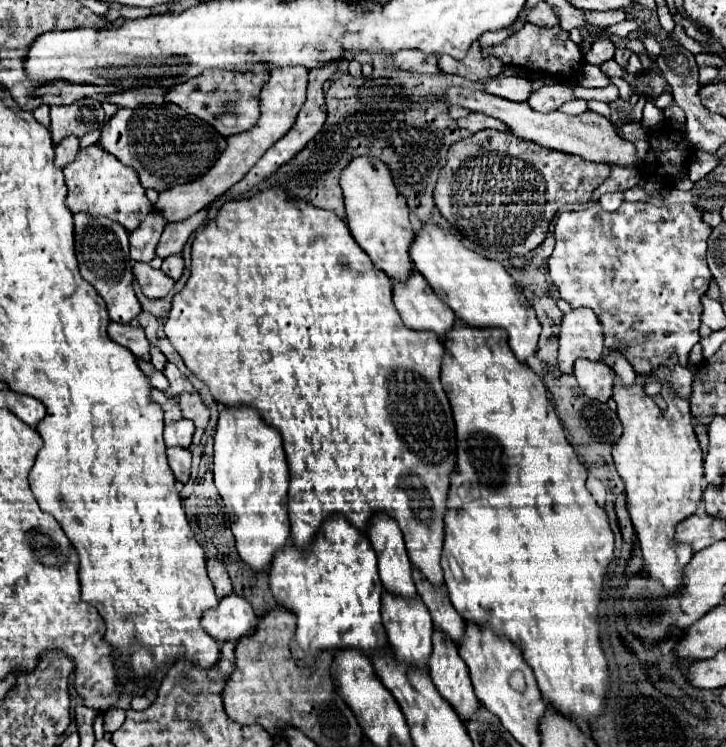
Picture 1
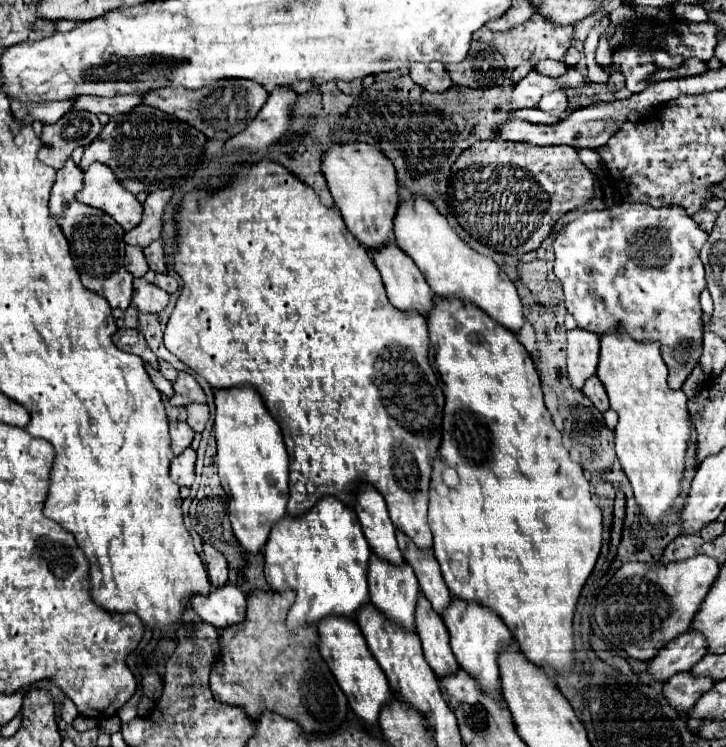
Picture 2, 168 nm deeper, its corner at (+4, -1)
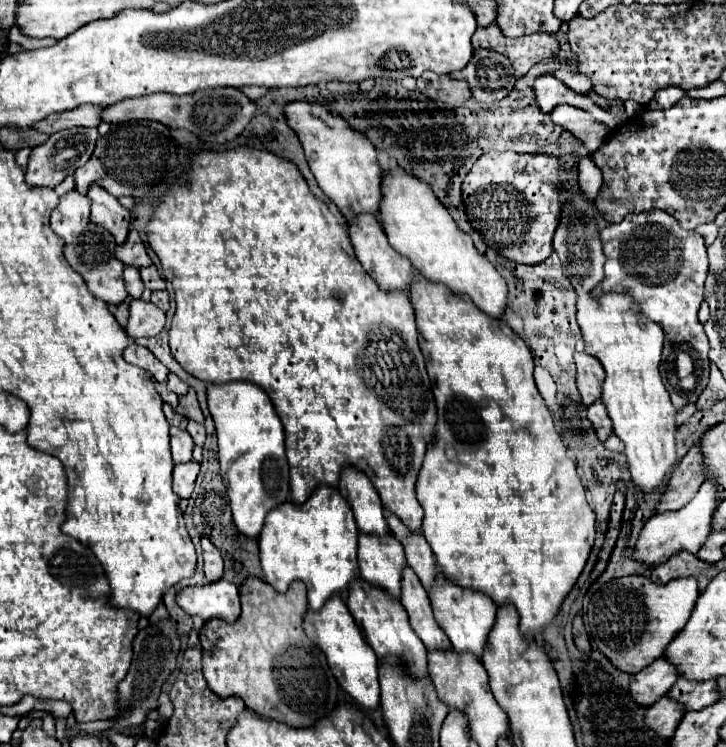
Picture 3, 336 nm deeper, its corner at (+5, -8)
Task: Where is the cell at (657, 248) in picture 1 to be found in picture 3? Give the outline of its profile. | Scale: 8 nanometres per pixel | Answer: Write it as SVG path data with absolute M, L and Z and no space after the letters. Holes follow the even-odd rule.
M655 210L627 214L627 218L623 218L621 222L609 224L605 230L601 230L601 242L603 252L607 256L605 280L593 290L593 294L601 296L603 292L631 292L635 296L635 300L641 306L641 312L665 330L661 378L667 392L671 394L673 406L681 410L685 404L695 404L709 382L709 358L707 358L709 340L703 332L703 324L697 320L697 310L699 304L703 302L703 282L707 278L705 240L693 230L683 230L673 216Z

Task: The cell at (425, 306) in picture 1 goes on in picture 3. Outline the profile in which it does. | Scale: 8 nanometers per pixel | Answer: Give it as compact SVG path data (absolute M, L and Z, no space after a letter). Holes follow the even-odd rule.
M355 216L353 220L345 220L345 224L347 224L347 232L349 232L349 238L351 238L357 260L367 270L367 274L379 284L379 288L407 292L411 276L413 276L411 262L389 246L387 236L381 228L381 222L375 216Z

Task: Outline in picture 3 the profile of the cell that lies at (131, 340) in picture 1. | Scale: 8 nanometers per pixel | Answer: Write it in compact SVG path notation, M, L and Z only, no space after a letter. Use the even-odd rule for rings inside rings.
M131 342L131 344L125 348L123 356L125 356L125 360L127 360L129 364L139 366L139 368L151 372L153 378L155 378L157 382L167 382L169 370L167 370L167 368L165 368L165 366L145 348L145 346L139 346L139 344Z

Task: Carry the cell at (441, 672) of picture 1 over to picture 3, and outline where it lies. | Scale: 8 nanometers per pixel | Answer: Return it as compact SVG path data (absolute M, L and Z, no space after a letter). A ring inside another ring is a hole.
M409 566L403 568L399 600L409 614L411 628L429 650L447 650L451 646L451 642L447 640L447 634L439 628L439 624L433 618L427 590L421 586L419 578L415 576L415 572L411 572Z

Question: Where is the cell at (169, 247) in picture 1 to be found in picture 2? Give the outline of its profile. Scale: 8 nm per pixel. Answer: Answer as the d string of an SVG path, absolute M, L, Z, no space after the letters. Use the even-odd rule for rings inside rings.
M164 239L152 241L148 245L148 249L144 249L144 255L146 255L146 261L148 261L152 271L156 271L156 273L166 273L168 271L166 253L164 253Z

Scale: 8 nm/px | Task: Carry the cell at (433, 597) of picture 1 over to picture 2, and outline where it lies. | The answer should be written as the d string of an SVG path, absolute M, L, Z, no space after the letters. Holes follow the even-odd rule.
M396 531L396 535L398 535L398 547L404 555L404 561L410 563L410 567L416 573L420 591L432 603L432 609L438 615L444 615L444 611L448 609L448 605L452 601L452 595L448 593L448 587L444 585L438 561L434 559L432 553L420 553L416 549L416 545L412 545L412 541L408 541L408 537L404 537L404 533Z

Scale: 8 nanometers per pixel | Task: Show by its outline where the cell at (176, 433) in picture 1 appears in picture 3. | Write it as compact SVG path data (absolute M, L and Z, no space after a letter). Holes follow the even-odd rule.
M171 428L171 454L173 454L173 462L175 464L189 462L191 460L191 450L193 450L193 440L191 440L189 432L179 430L179 428Z

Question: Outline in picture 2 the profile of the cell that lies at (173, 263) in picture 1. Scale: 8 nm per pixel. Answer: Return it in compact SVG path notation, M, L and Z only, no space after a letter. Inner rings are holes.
M156 273L156 281L154 281L160 289L168 291L168 293L174 293L178 289L178 283L176 279L170 275L170 273Z

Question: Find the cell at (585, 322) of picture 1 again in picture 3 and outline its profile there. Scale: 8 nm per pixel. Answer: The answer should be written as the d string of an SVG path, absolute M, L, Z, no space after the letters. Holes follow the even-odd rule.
M575 352L577 364L577 388L581 392L583 404L591 406L601 398L601 384L605 380L605 370L593 356L585 352Z

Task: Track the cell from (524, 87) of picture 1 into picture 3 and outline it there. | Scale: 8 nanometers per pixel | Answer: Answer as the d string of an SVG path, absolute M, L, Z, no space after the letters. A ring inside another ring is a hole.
M541 76L535 84L535 96L539 100L539 108L543 112L551 112L559 104L569 104L581 110L588 110L593 113L597 120L609 126L611 130L615 127L610 121L609 113L599 107L587 96L587 94L577 94L569 86L565 86L561 80L555 76Z

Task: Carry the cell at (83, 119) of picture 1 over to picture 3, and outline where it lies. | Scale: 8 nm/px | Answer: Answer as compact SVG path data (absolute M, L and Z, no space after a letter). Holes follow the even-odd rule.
M71 128L63 132L55 132L55 136L49 136L49 140L29 154L29 164L25 172L25 182L31 188L55 188L65 180L67 174L73 174L77 168L81 168L93 154L95 142L99 134L97 128Z

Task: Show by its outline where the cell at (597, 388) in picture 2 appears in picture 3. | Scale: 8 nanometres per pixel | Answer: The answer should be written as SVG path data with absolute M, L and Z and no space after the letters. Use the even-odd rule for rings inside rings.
M601 400L589 406L587 418L591 420L591 424L593 424L593 428L595 428L595 434L597 434L597 438L599 438L601 442L605 442L605 440L613 434L613 424L611 424L611 418L607 416L605 406L603 406L603 402L601 402Z

